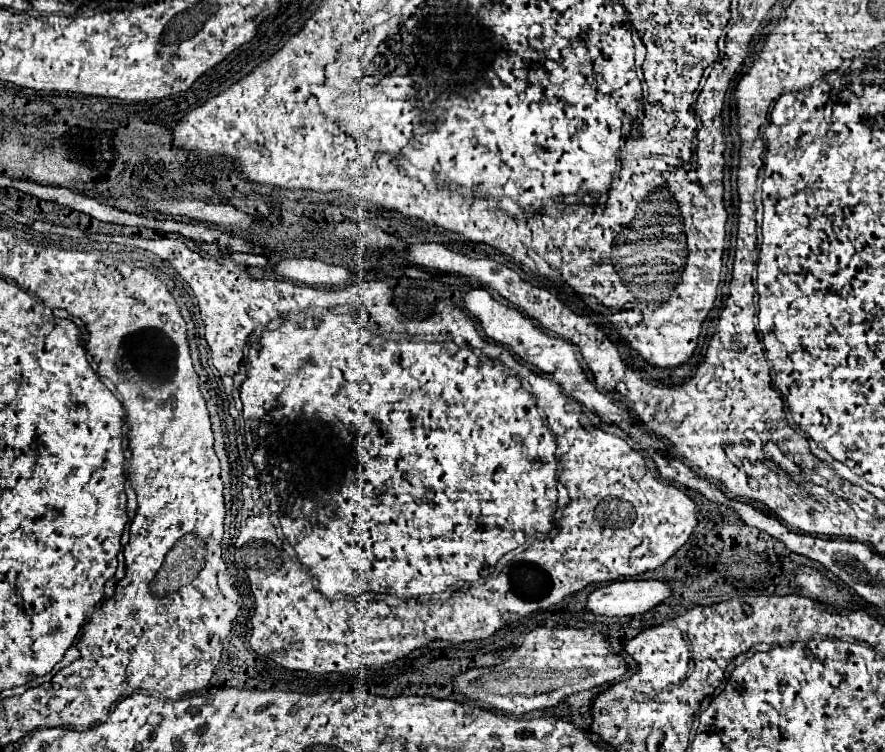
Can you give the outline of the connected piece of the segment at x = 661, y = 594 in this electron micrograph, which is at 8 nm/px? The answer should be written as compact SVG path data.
M647 579L647 581L613 581L605 587L595 589L585 609L593 615L603 617L619 617L619 615L637 615L647 613L651 607L659 605L671 593L669 585L663 581Z

